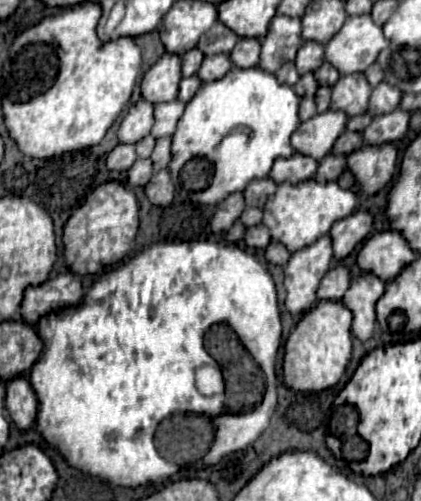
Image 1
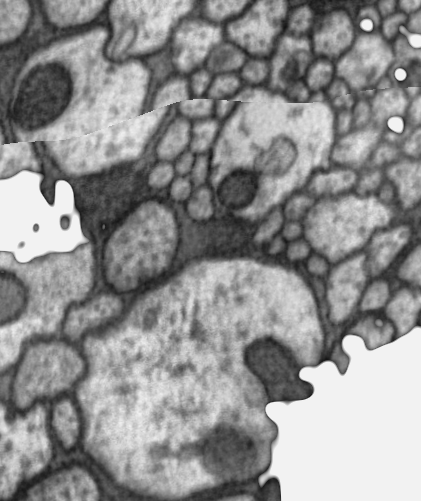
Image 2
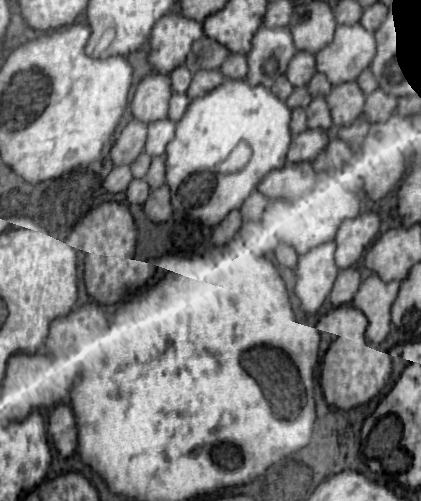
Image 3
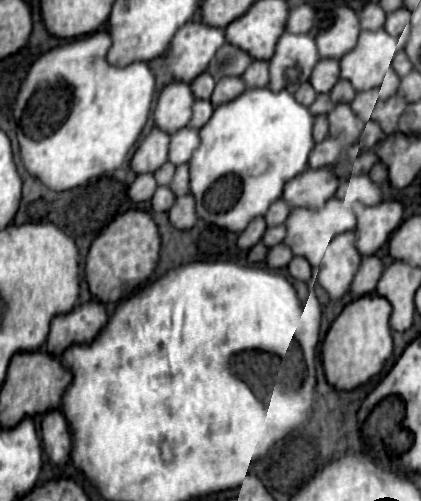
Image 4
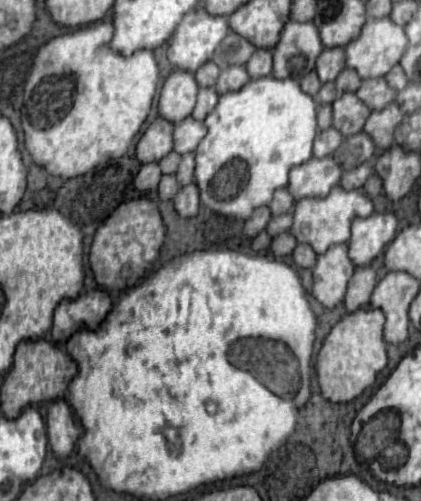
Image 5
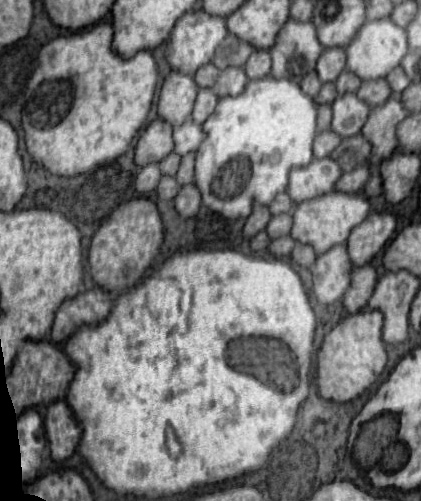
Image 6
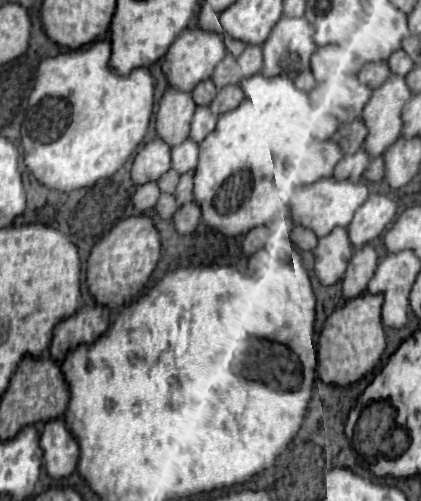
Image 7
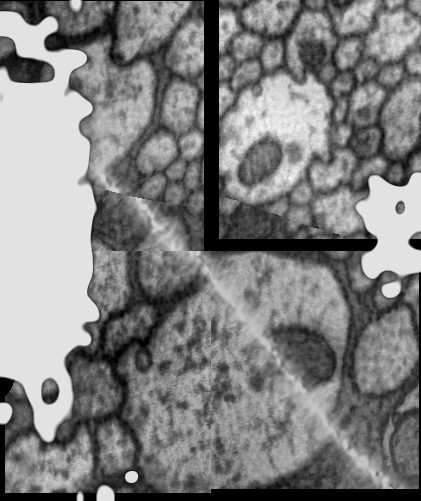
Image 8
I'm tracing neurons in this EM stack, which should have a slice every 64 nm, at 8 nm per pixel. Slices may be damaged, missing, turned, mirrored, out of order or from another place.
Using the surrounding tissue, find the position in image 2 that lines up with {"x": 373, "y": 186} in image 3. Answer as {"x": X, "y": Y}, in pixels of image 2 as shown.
{"x": 405, "y": 198}

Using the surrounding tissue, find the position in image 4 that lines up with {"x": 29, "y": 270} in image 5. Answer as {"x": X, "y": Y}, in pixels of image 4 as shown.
{"x": 24, "y": 282}

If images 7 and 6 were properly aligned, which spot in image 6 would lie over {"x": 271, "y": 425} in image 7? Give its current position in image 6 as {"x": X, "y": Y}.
{"x": 265, "y": 421}

